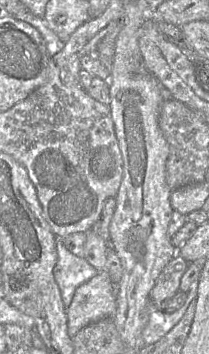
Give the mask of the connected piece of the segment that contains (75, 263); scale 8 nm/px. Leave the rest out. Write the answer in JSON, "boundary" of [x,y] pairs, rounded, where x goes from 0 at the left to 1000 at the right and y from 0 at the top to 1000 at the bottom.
{"boundary":[[[287,669],[268,672],[268,706],[273,740],[254,760],[254,777],[321,879],[364,816],[478,768],[407,729],[340,715]]]}

